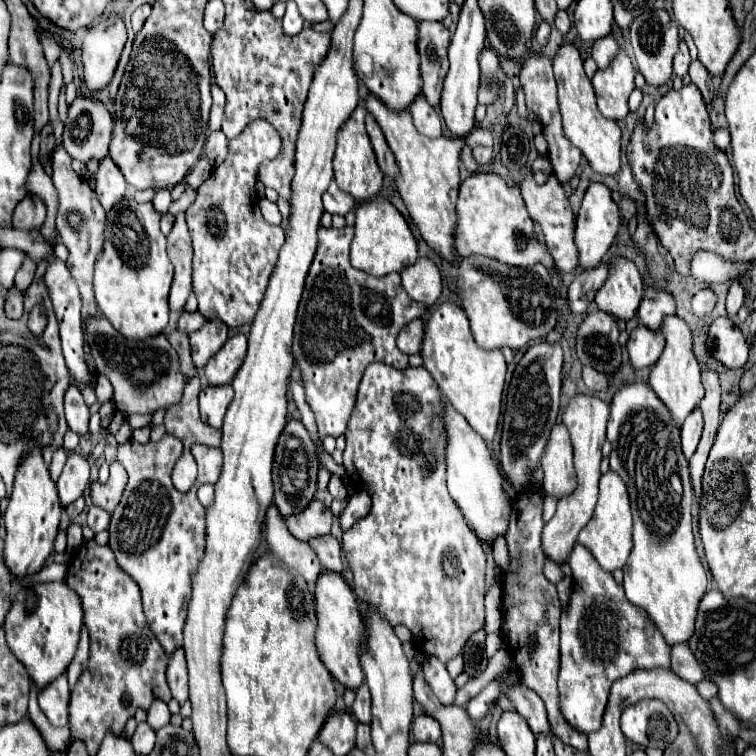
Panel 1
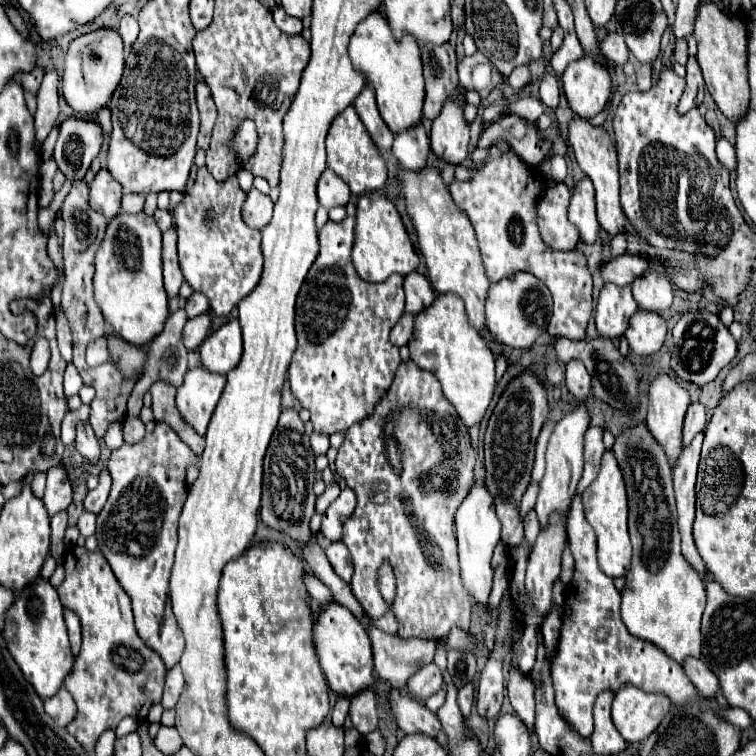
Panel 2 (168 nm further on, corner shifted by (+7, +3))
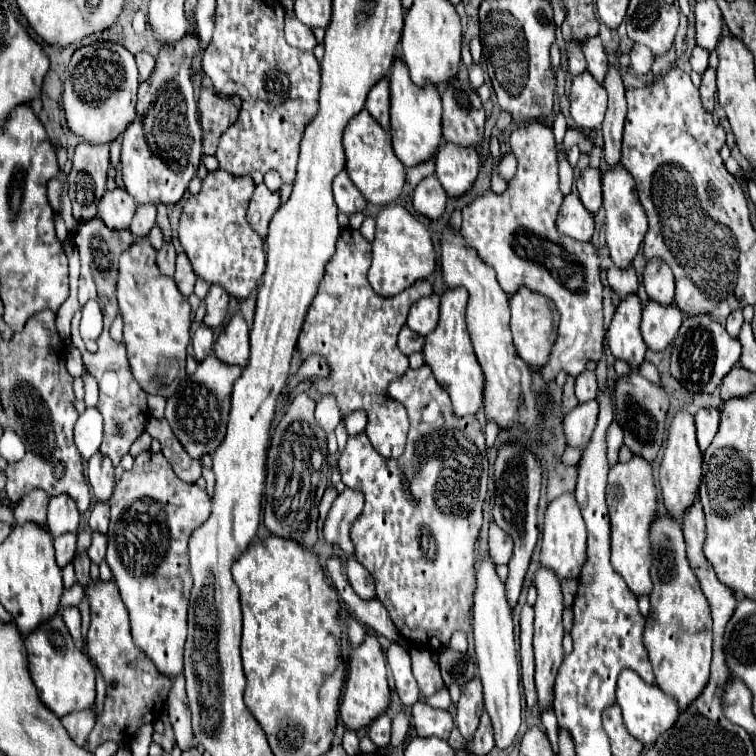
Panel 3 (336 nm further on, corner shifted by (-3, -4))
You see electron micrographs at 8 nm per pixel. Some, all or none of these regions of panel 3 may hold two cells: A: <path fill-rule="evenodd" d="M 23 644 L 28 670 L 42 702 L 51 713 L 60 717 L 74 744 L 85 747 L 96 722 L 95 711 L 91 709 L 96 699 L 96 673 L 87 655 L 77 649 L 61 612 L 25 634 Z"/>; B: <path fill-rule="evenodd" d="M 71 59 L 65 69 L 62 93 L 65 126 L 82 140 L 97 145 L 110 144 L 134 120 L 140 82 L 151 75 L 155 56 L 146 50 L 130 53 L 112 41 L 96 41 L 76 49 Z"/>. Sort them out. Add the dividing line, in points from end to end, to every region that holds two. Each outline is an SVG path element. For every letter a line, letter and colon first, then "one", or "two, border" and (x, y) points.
A: two, border (90, 708), (73, 710), (60, 717)
B: two, border (135, 54), (134, 60), (140, 81)

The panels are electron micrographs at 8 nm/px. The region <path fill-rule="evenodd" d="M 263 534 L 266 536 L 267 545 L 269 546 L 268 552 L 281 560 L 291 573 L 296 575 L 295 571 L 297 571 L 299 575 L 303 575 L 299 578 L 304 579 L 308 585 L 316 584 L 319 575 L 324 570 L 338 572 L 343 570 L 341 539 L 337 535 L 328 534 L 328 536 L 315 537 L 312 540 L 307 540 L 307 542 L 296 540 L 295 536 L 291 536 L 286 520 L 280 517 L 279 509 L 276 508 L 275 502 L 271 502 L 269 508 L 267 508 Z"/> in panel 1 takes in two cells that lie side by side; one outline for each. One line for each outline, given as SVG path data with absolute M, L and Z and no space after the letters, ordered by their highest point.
M271 502L269 508L267 508L263 534L266 536L267 545L269 546L268 552L270 554L281 560L291 573L296 575L295 571L297 571L299 575L303 575L299 578L304 579L308 585L312 586L316 584L319 575L324 571L323 565L321 565L321 561L319 561L317 555L315 555L314 549L311 549L310 544L305 541L296 540L295 536L291 536L289 528L286 525L286 520L280 517L279 509L276 508L275 502Z
M328 534L328 536L315 537L312 540L307 540L311 549L314 549L315 555L321 561L324 570L342 572L342 546L341 539L337 535Z

